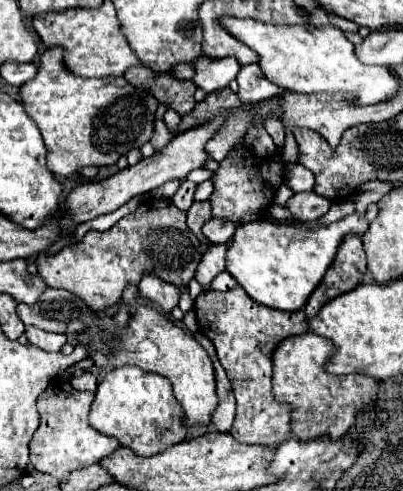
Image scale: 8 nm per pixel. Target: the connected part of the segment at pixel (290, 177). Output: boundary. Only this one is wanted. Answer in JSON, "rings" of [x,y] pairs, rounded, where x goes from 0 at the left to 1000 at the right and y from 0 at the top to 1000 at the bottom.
{"rings":[[[725,336],[705,348],[705,373],[730,389],[754,389],[779,381],[779,352],[749,336]]]}

